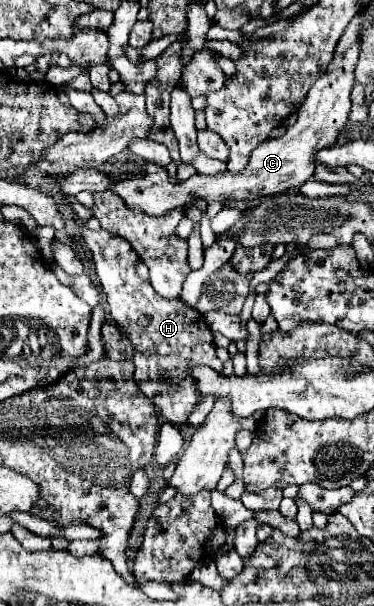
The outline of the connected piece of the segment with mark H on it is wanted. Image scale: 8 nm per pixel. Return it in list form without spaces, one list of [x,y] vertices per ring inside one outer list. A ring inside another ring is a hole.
[[[82,228],[80,236],[84,248],[92,252],[96,274],[108,298],[110,316],[134,348],[136,374],[144,376],[136,378],[140,382],[140,390],[156,402],[156,406],[160,408],[166,420],[178,424],[186,422],[186,416],[190,414],[194,400],[186,396],[186,390],[180,392],[180,376],[174,370],[184,366],[186,360],[200,366],[210,366],[214,370],[222,370],[222,360],[218,360],[214,352],[214,338],[208,324],[204,322],[204,316],[200,316],[194,308],[186,306],[180,300],[160,298],[148,280],[136,276],[134,264],[138,256],[124,238],[114,236],[108,230],[88,230],[88,228]],[[136,302],[144,302],[144,310],[136,310]]]

